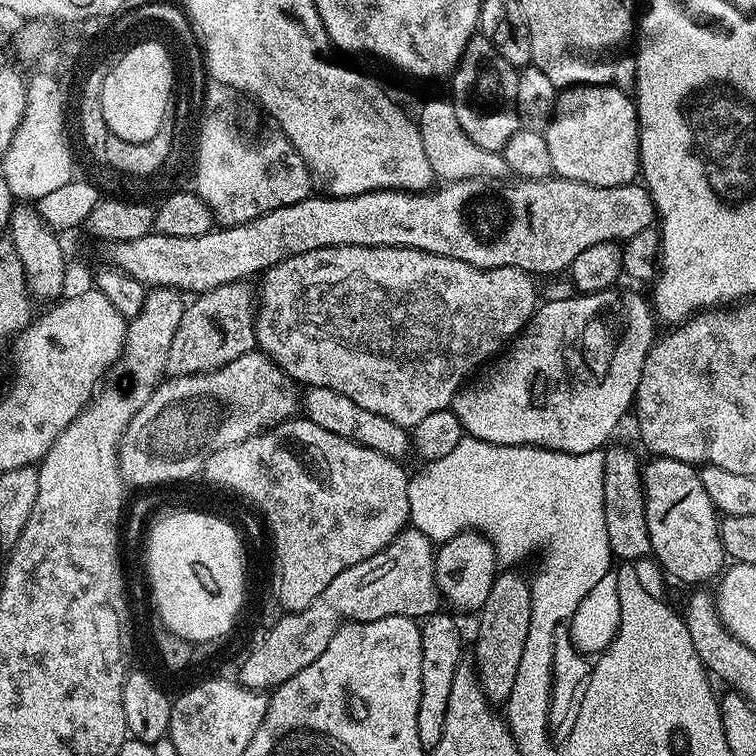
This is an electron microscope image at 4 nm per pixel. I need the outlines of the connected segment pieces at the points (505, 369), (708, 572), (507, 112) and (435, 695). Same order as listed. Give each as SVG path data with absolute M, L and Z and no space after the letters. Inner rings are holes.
M611 291L593 292L591 294L568 294L562 300L544 300L537 307L536 313L533 314L526 327L520 331L519 336L503 349L502 355L493 359L471 383L461 387L456 397L452 400L450 410L458 418L460 425L464 427L465 433L469 437L473 436L473 441L476 442L490 442L491 444L501 444L502 446L549 448L555 452L565 452L575 456L586 454L587 452L601 451L609 443L607 440L615 434L616 427L623 422L624 415L627 412L629 415L630 409L633 407L636 391L638 390L638 382L640 381L640 368L646 362L648 351L650 351L658 336L656 320L652 317L652 308L642 297L616 296L612 300L612 295Z
M665 456L649 461L649 464L647 461L643 465L642 471L652 556L673 581L696 584L692 586L707 585L704 583L711 576L716 578L721 575L726 564L724 541L720 538L721 517L716 504L710 494L706 494L706 486L702 486L700 473L693 465Z
M479 34L472 37L460 65L450 77L450 99L462 130L471 140L478 142L482 150L503 153L506 142L510 142L512 135L520 131L522 125L516 113L519 81L520 72L510 66L510 62L506 62L494 46L490 46L487 38Z
M447 611L435 612L433 616L427 617L420 624L420 637L422 638L422 698L418 702L418 742L422 742L425 750L438 746L442 738L442 730L446 722L446 702L450 697L450 690L453 687L454 674L465 655L464 644L460 641L460 628L456 625L455 615L447 616Z

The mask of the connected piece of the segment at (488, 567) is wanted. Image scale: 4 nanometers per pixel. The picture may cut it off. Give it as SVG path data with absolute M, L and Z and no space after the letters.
M469 532L443 541L435 549L436 569L434 578L445 605L453 604L455 611L479 613L481 606L490 598L490 586L498 575L496 551L491 540L484 537L482 532Z

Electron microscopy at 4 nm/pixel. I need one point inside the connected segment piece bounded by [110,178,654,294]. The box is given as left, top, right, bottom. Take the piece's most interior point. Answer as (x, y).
(540, 226)

